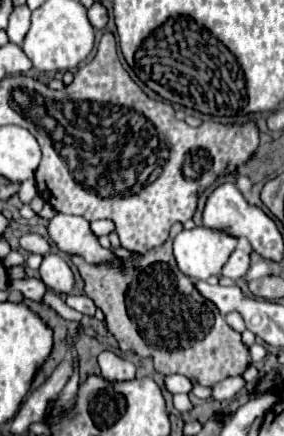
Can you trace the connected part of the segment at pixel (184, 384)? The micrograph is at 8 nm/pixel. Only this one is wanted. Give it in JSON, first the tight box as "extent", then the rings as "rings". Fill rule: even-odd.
{"extent":[165,374,193,394],"rings":[[[177,374],[177,376],[167,376],[165,378],[165,386],[171,394],[177,394],[177,392],[183,392],[183,394],[189,394],[193,390],[193,384],[189,378]]]}

